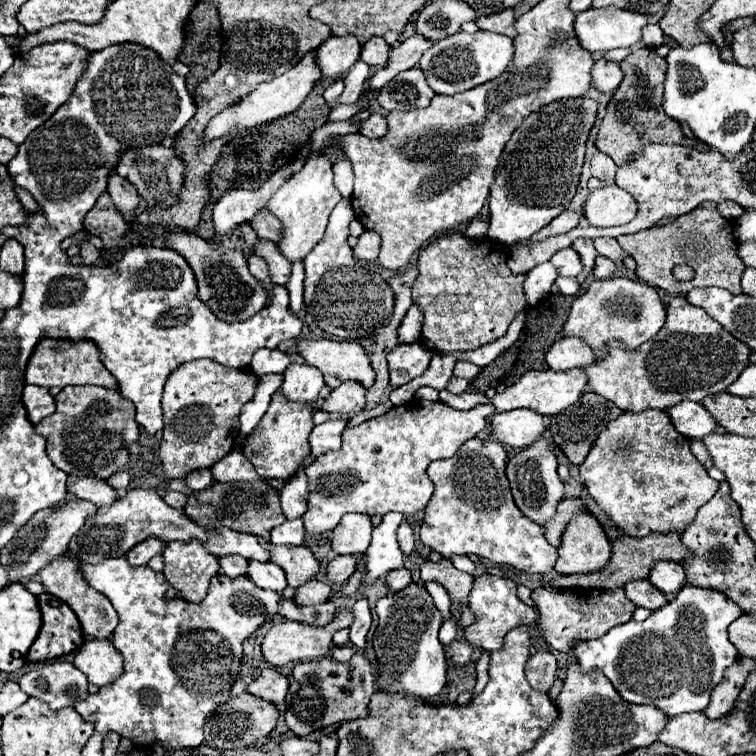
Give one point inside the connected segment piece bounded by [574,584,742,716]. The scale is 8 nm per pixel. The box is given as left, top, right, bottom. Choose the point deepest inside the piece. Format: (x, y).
(680, 653)

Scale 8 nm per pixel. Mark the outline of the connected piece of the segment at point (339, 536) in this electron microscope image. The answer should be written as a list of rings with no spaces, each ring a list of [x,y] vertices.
[[[346,514],[334,530],[332,550],[336,554],[362,556],[372,540],[372,524],[366,514]]]

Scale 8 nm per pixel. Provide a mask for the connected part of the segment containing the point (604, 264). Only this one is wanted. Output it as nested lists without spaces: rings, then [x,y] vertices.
[[[598,256],[596,258],[596,266],[594,266],[594,270],[592,270],[592,274],[594,274],[594,278],[598,278],[598,280],[604,280],[604,278],[610,278],[612,274],[614,274],[614,262],[610,260],[610,258],[604,258],[604,256]]]

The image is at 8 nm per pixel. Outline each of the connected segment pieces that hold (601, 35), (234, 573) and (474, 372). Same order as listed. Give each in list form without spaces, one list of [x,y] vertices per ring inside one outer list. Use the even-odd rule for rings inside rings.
[[[616,6],[588,8],[576,16],[574,24],[582,48],[606,52],[638,44],[642,40],[642,28],[648,24],[648,14],[628,12]]]
[[[224,556],[220,558],[220,572],[230,578],[248,576],[248,560],[244,560],[242,556]]]
[[[460,360],[454,364],[454,376],[456,378],[466,378],[466,380],[474,380],[478,374],[480,374],[482,368],[478,368],[476,364],[472,362],[466,362],[466,360]]]

